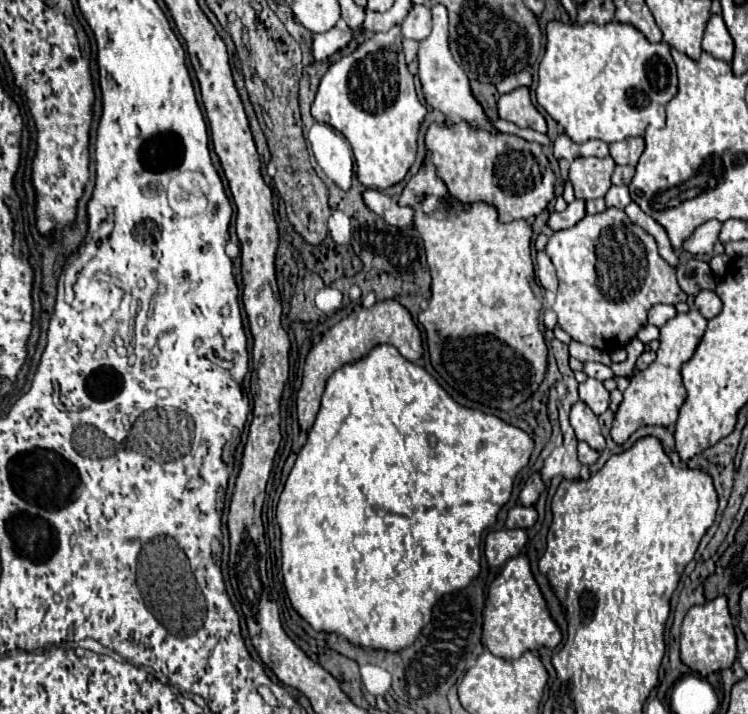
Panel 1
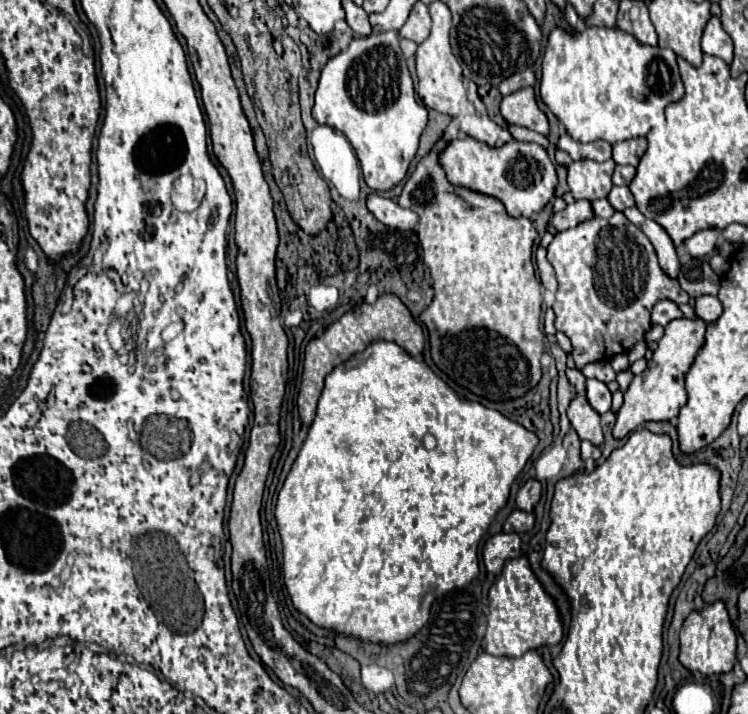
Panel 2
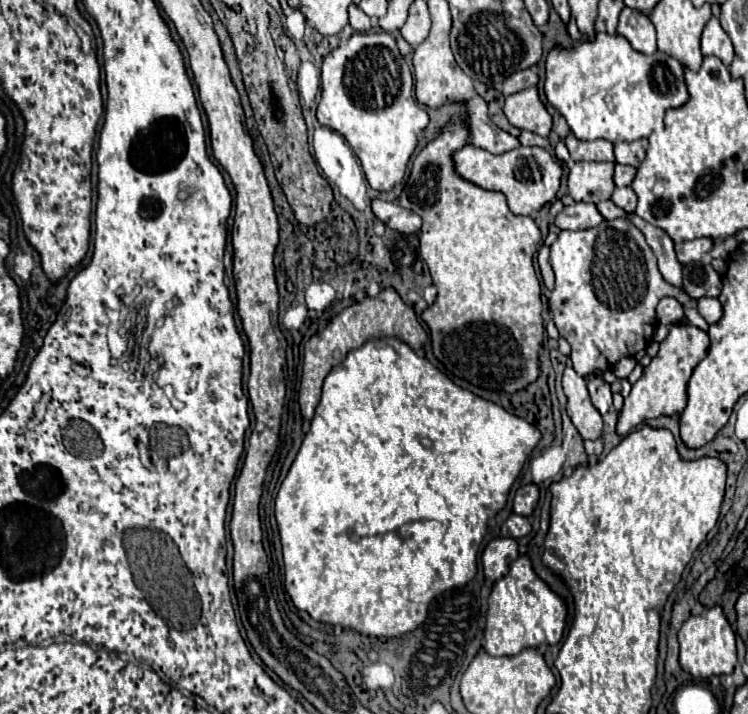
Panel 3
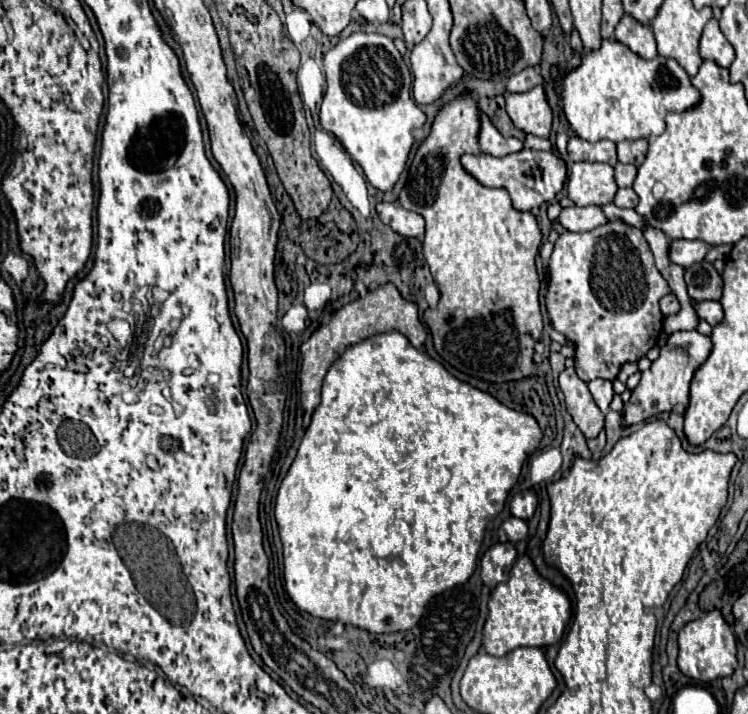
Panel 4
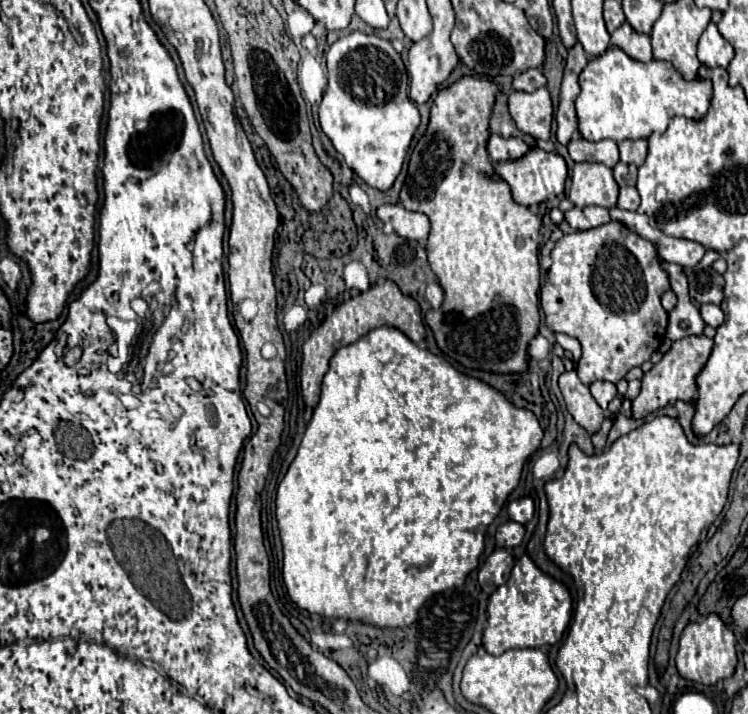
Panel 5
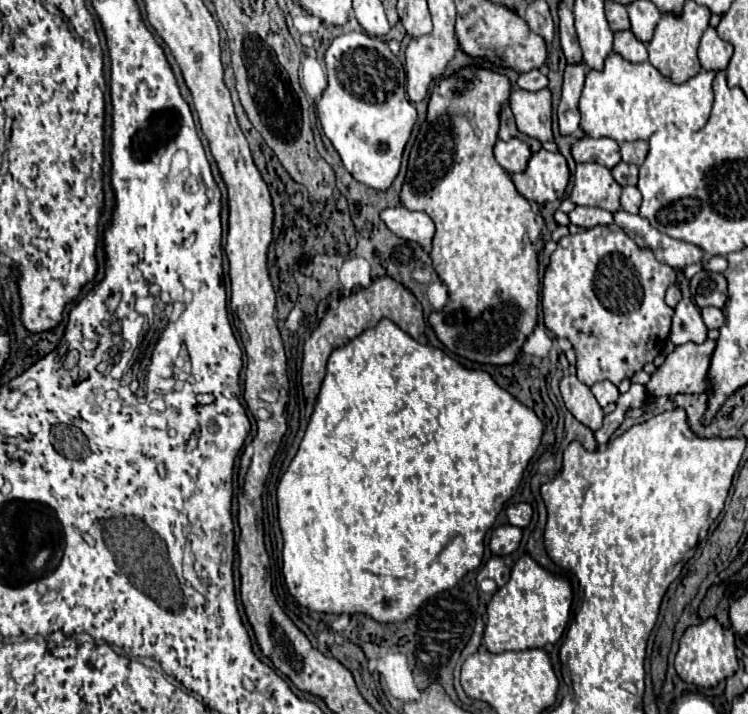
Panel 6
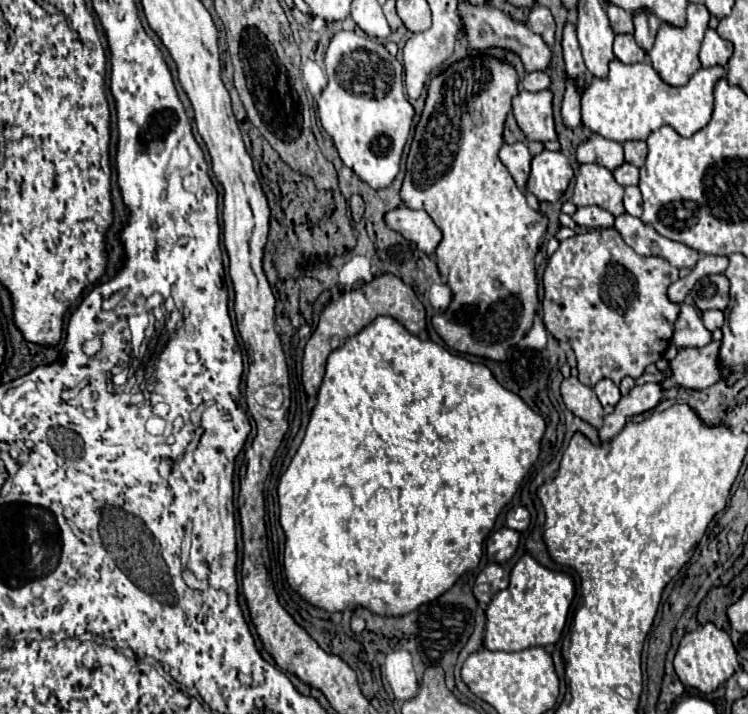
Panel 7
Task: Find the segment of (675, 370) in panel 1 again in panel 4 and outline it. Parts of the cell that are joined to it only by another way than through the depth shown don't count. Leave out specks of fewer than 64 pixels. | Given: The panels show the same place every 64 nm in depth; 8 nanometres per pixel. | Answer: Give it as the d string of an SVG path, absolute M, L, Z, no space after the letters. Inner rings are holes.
M696 330L690 332L676 332L668 338L668 344L660 350L660 358L652 362L652 368L642 372L642 380L638 388L632 392L630 402L624 408L624 424L640 424L652 416L658 416L662 412L672 410L674 406L688 406L690 400L690 380L694 372L704 364L712 350L712 340L708 336L702 336Z

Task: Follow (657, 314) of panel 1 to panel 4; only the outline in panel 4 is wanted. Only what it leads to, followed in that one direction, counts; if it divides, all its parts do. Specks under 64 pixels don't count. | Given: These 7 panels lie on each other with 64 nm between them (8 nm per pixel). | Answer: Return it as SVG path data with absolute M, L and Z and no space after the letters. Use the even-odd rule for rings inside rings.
M666 294L662 300L660 300L660 310L664 316L670 316L670 314L676 314L680 310L678 306L678 300L674 294Z

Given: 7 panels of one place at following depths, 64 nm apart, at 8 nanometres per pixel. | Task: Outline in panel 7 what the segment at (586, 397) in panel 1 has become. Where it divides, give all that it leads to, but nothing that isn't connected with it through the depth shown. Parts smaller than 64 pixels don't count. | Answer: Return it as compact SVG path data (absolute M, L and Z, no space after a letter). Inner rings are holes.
M600 380L594 386L594 392L596 392L598 400L602 402L602 406L608 406L608 404L614 406L620 400L620 390L618 390L618 386L612 380Z

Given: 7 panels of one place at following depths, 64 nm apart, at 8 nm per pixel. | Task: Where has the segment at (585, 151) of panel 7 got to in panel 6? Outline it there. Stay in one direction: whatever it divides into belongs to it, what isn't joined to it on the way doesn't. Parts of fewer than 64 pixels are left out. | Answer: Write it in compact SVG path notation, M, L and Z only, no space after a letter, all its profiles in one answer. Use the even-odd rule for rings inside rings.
M580 138L572 146L572 156L576 162L598 162L606 168L614 168L620 158L620 146L612 138Z

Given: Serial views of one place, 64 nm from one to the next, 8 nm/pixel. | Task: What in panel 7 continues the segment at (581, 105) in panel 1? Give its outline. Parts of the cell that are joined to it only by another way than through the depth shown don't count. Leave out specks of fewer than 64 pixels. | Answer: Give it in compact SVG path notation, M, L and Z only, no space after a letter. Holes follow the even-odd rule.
M612 60L608 78L592 78L592 84L582 94L582 124L614 142L646 140L662 126L672 126L680 136L688 138L712 120L714 84L724 76L724 66L700 68L688 84L670 86L648 62L622 64Z

